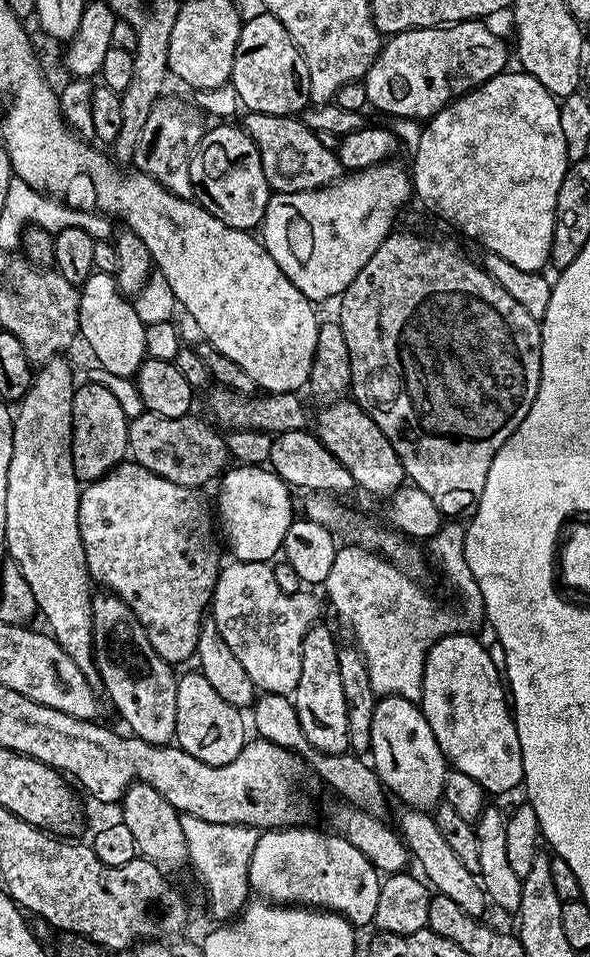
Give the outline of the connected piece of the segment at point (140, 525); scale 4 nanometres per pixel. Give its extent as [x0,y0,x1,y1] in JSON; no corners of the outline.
[78,462,222,666]

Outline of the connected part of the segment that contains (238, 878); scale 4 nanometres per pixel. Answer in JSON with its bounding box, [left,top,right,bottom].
[181,815,257,922]

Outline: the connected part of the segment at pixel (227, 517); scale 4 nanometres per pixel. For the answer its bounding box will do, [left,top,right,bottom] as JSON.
[216,464,296,562]

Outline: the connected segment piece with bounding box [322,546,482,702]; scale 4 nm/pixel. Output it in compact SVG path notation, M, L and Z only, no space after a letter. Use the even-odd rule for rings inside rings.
M355 546L337 547L334 554L334 567L330 574L326 574L322 588L328 591L328 600L332 608L352 627L352 636L355 647L364 655L364 662L368 667L370 686L376 692L377 697L401 696L413 702L419 701L424 689L424 663L428 657L428 651L438 641L457 633L468 634L473 631L472 624L482 620L479 611L464 612L459 616L456 612L443 612L432 601L432 596L424 588L419 588L417 581L396 568L391 562L375 552L367 552L365 548Z

